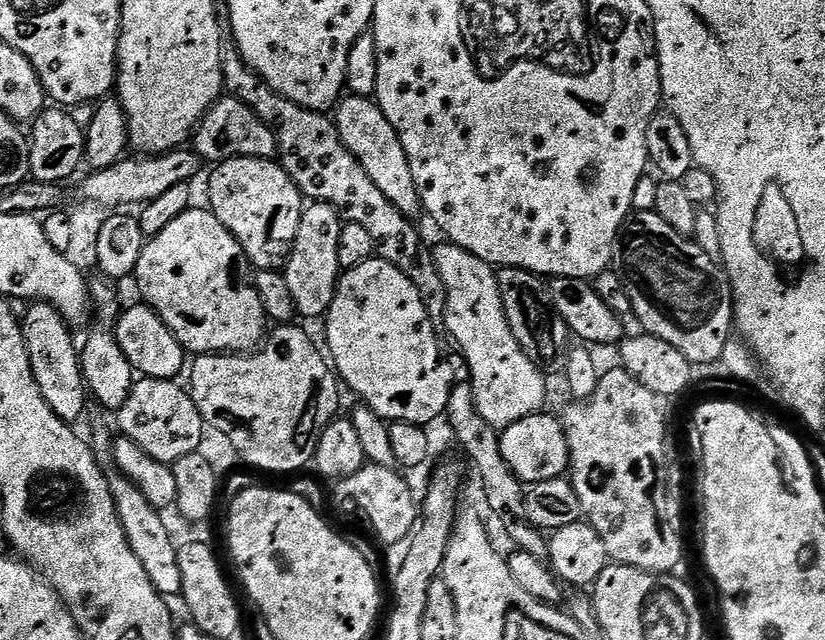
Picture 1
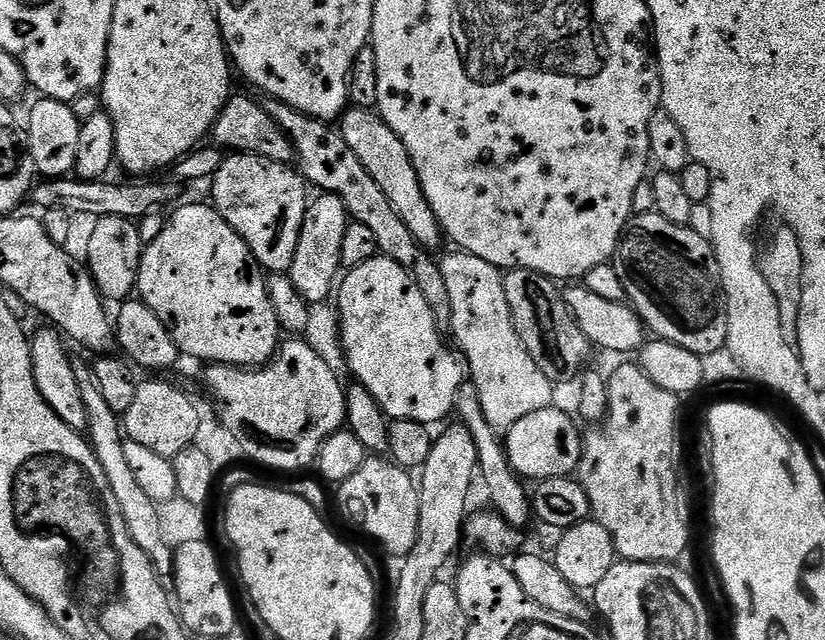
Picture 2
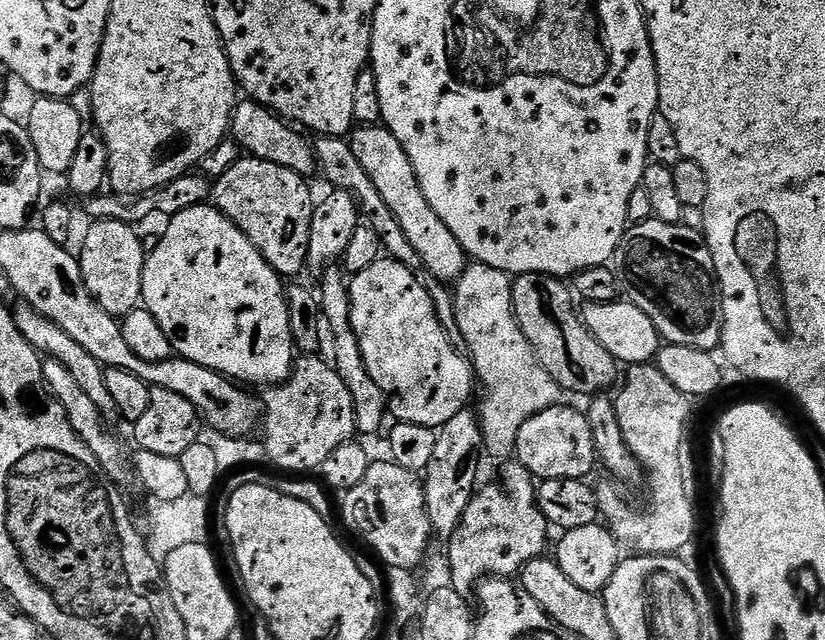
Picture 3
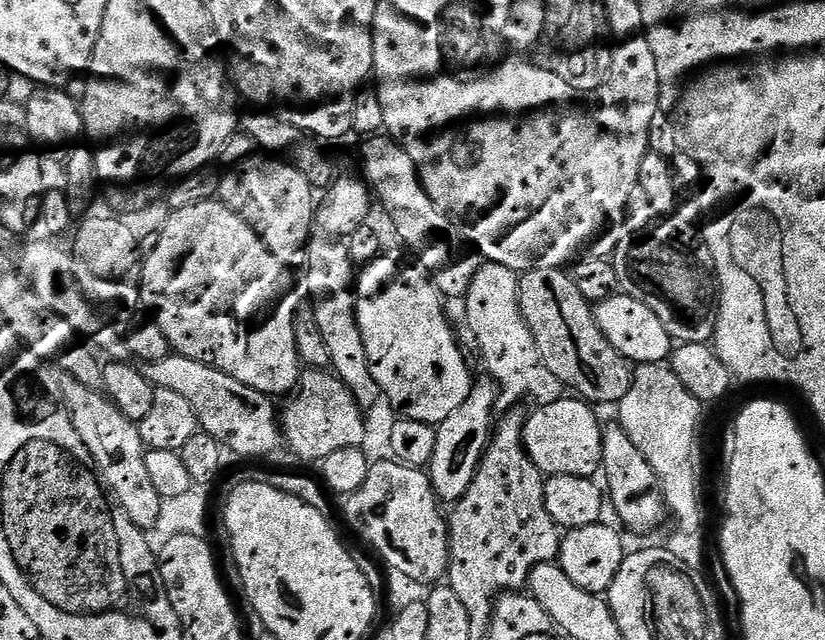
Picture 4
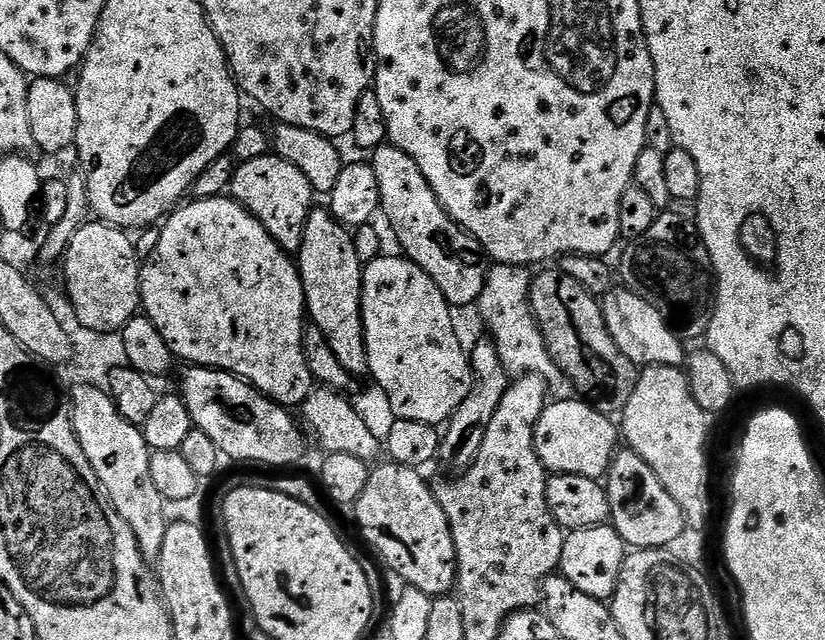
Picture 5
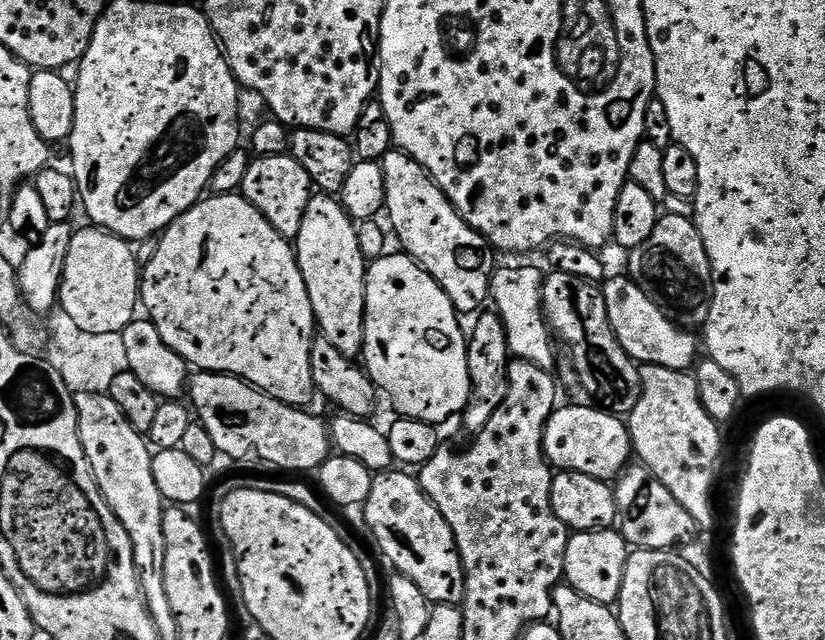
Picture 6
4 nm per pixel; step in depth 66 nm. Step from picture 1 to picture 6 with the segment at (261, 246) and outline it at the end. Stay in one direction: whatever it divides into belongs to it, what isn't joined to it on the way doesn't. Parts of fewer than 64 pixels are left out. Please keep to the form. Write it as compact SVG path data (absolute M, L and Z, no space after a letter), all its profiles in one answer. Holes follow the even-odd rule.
M290 154L282 156L256 156L246 170L242 195L282 234L288 241L295 241L298 230L302 230L302 220L306 206L310 206L314 195L314 185L310 174L298 166Z

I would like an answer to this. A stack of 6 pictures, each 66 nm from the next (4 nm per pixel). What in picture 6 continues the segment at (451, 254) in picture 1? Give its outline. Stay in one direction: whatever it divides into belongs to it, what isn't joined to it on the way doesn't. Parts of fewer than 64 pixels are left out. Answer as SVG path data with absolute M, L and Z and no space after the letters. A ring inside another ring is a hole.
M500 268L492 274L491 303L506 326L509 353L517 360L525 360L542 370L552 372L557 367L558 355L552 349L554 336L544 314L545 273L536 268Z

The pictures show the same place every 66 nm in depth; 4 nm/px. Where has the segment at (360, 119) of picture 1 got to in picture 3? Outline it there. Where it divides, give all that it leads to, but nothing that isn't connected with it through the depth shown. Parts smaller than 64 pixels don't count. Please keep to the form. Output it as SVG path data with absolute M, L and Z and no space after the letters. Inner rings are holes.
M365 124L351 133L350 143L358 162L370 174L370 182L374 182L378 194L386 198L386 206L394 210L394 218L398 218L398 226L410 238L410 246L418 250L423 271L434 278L445 282L454 282L461 276L470 263L470 257L464 247L446 230L446 222L430 210L430 202L426 202L426 194L422 194L419 178L414 174L414 166L410 166L410 158L406 158L406 150L390 134L390 130L380 124Z

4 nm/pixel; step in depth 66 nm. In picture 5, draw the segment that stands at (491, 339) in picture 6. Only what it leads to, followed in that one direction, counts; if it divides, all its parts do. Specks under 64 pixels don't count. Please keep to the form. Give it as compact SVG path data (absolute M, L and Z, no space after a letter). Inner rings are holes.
M483 338L470 348L470 363L472 365L472 389L466 394L462 406L447 421L446 429L440 442L439 463L449 468L449 473L465 472L476 461L478 450L482 446L482 438L490 426L490 418L494 418L494 410L502 402L510 383L510 373L504 369L502 358L498 358L498 350L491 339Z

